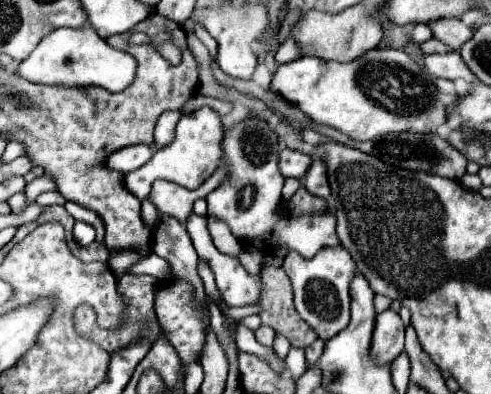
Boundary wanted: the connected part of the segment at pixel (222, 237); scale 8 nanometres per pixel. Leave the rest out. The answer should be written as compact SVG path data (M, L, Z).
M207 220L207 228L211 232L211 238L213 238L215 248L221 254L227 254L227 256L237 258L243 252L241 242L229 232L229 228L225 228L225 224L221 224L219 220Z

